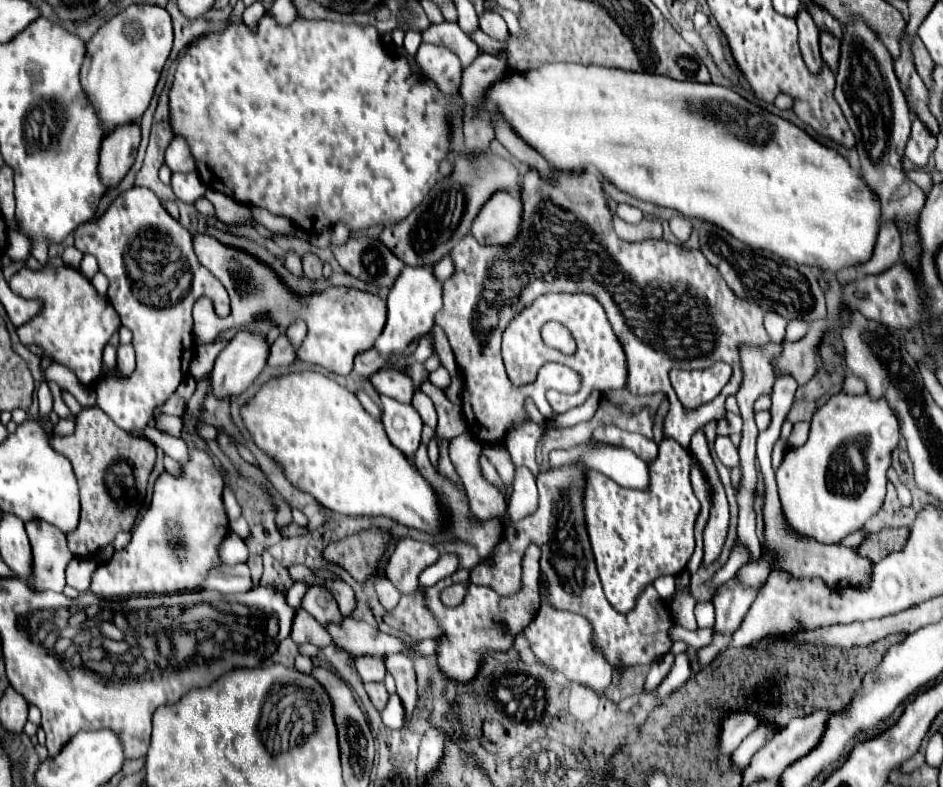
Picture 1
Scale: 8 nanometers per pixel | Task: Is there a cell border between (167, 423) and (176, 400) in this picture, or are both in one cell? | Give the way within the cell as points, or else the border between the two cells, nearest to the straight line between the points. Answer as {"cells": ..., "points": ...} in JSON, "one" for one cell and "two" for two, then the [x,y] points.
{"cells":"two","points":[[153,418],[161,414],[173,415],[174,417],[184,418]]}

